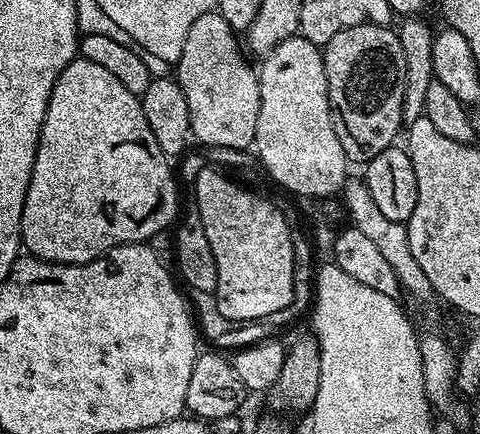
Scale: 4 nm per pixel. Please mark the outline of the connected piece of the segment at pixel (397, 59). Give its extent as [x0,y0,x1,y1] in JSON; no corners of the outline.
[322,25,405,163]

